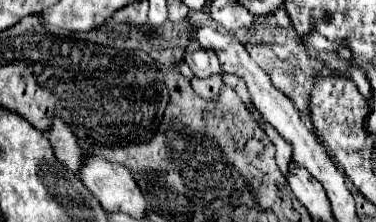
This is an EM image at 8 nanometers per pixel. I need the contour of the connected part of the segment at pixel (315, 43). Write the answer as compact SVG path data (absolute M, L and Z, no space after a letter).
M311 33L309 37L303 39L309 49L315 49L315 51L339 51L341 47L345 47L345 41L339 41L339 43L329 43L325 37L317 35L317 33Z

